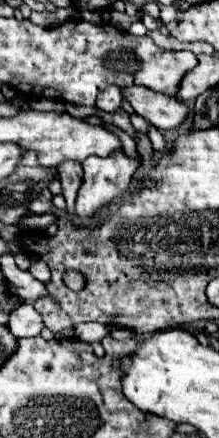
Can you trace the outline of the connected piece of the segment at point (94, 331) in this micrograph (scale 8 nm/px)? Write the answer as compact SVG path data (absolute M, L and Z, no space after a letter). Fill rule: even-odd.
M77 323L73 329L75 329L77 339L81 339L93 347L95 357L105 357L105 349L101 345L101 339L111 331L111 327L99 325L99 323Z

